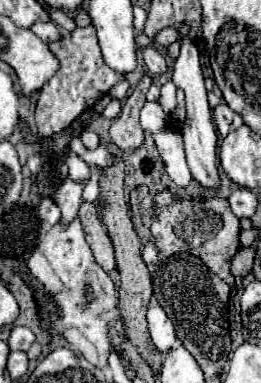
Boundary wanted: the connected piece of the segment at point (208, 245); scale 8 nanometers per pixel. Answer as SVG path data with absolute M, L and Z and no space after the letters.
M159 192L155 196L157 212L151 226L155 246L171 256L177 252L189 252L201 258L221 280L225 280L231 288L235 288L235 278L231 276L231 258L239 252L239 218L231 212L227 198L197 198L189 202L173 200L171 192Z

